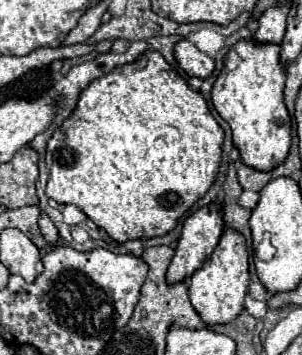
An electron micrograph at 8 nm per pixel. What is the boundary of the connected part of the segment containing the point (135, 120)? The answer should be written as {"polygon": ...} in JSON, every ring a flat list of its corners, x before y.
{"polygon":[[147,50,147,54,143,54,143,58,139,58,139,62,133,62,131,66,121,66,121,68,113,70,111,74,97,78,95,82,91,82,81,92,77,108,73,110,73,114,53,132,53,136,47,142,45,162,47,162,47,168,49,168,49,180,47,180,45,194,47,194,47,198,53,198,59,204,73,204,79,210,83,210,115,242,129,242,129,240,137,240,137,238,147,240,147,238,153,238,153,236,163,236,163,234,171,232,177,226,179,218,199,198,203,198,205,192,213,186,213,180,215,180,219,164,221,164,221,144,223,144,223,130,217,124,217,120,211,116,205,98,199,92,191,90,189,84,185,82,185,78,181,78,179,72,175,72,159,52]]}

